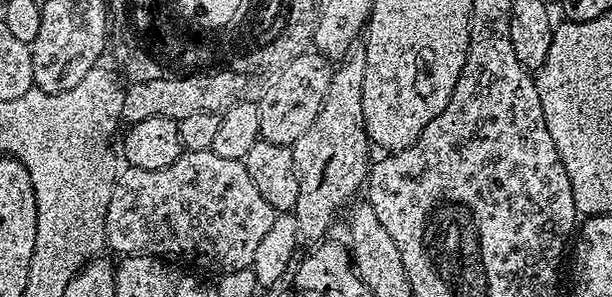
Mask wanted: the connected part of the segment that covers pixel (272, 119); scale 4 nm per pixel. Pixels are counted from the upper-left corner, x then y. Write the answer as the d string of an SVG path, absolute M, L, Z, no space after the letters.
M319 51L297 53L293 61L287 62L281 68L284 70L273 79L272 86L258 97L260 140L291 147L310 128L310 123L314 123L322 99L326 99L326 87L330 87L333 68L333 62Z

